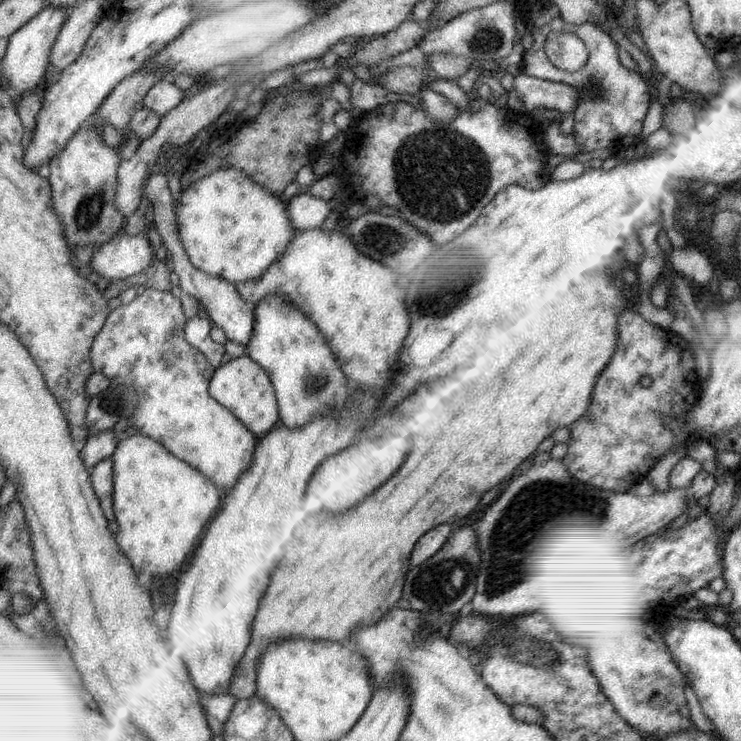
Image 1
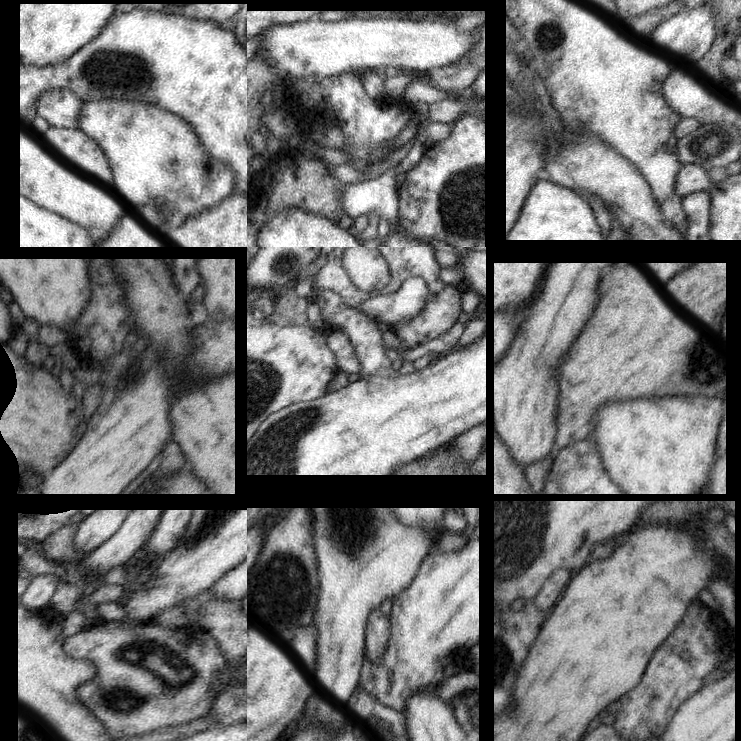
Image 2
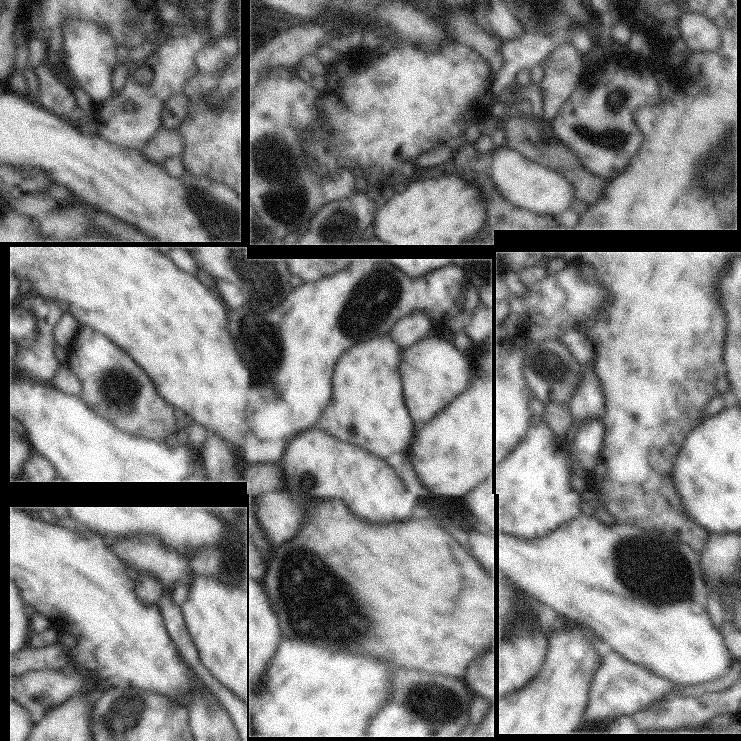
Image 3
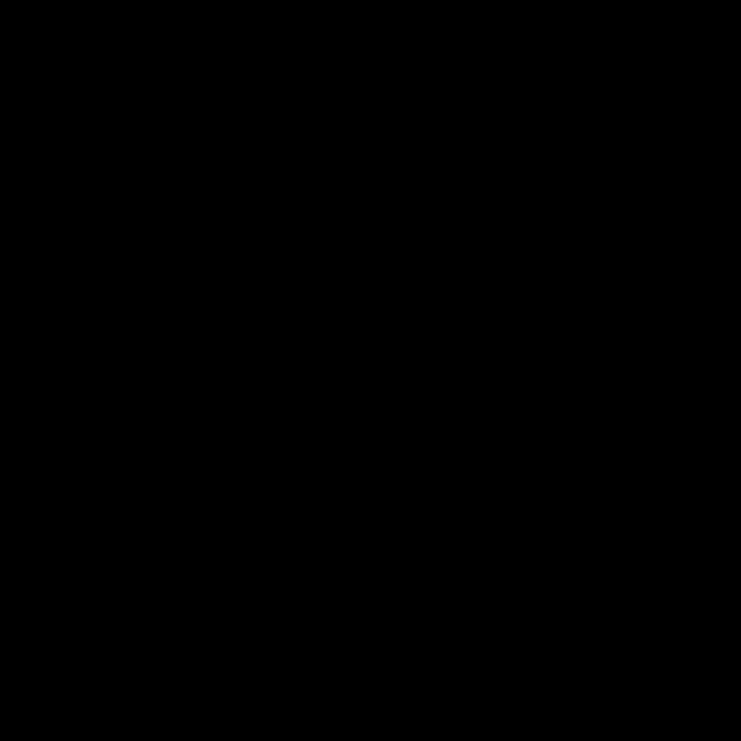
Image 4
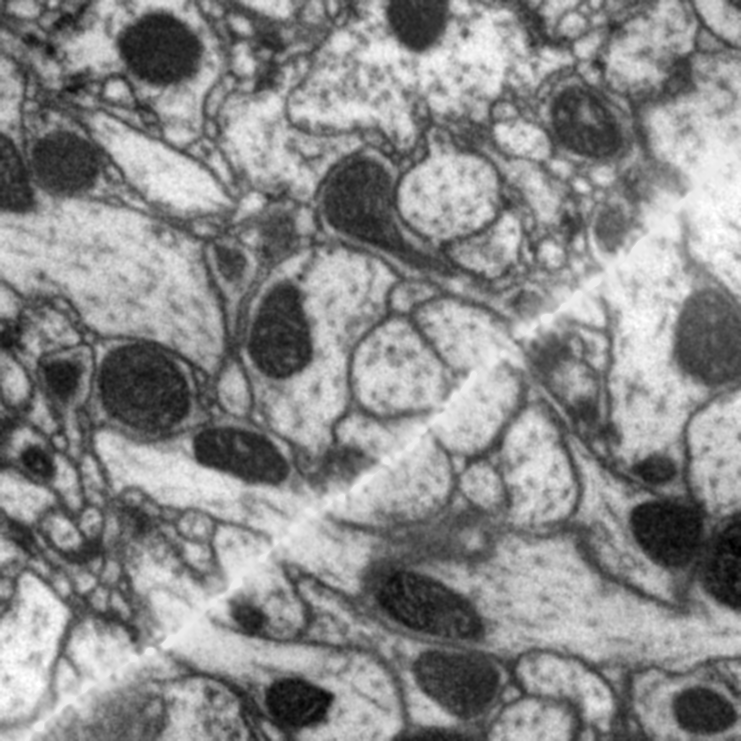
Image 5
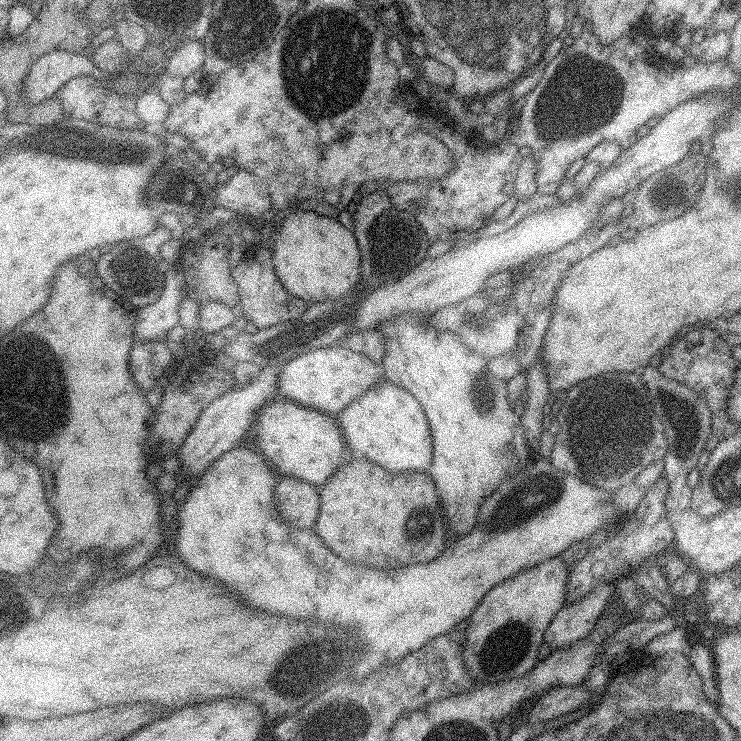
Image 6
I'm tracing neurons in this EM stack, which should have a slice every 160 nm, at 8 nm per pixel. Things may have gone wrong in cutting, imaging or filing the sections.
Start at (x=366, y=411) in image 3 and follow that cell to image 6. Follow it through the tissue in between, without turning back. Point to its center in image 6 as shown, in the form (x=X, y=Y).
(x=390, y=427)

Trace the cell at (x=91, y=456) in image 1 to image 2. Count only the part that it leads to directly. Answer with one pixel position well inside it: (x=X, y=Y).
(x=693, y=178)

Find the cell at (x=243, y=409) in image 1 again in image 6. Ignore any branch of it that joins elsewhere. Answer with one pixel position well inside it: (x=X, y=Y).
(x=323, y=380)

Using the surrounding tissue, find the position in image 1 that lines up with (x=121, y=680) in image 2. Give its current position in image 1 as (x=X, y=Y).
(x=77, y=171)

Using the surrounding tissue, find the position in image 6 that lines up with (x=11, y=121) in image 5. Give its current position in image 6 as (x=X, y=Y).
(x=719, y=154)

